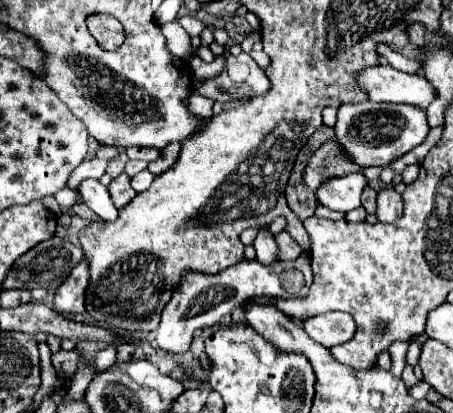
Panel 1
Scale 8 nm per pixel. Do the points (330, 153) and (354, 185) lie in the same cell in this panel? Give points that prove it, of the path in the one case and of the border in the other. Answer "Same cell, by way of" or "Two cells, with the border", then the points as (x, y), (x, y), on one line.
Two cells, with the border (315, 193), (328, 180), (362, 173)

